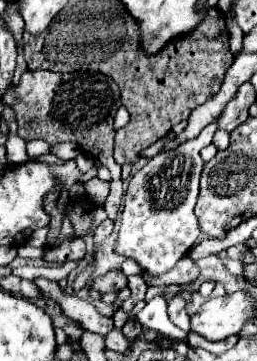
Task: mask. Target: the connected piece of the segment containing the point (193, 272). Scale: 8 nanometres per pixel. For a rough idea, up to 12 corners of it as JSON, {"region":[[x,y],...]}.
{"region":[[184,257],[177,265],[151,277],[143,273],[151,285],[183,285],[199,276],[195,262]]}

